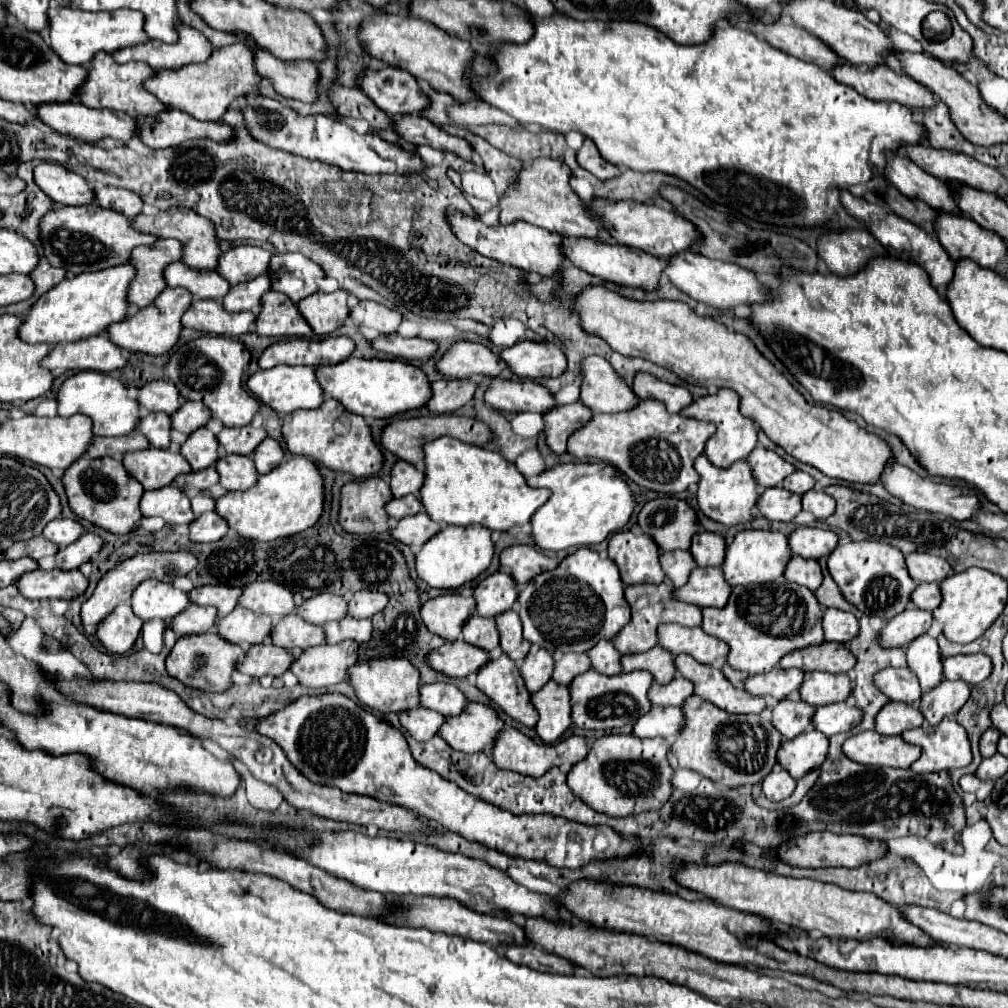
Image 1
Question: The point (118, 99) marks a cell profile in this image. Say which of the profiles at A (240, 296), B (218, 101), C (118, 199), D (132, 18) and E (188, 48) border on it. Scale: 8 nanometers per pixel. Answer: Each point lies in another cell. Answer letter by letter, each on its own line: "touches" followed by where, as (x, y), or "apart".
A: apart
B: touches (153, 93)
C: apart
D: touches (100, 51)
E: touches (134, 61)

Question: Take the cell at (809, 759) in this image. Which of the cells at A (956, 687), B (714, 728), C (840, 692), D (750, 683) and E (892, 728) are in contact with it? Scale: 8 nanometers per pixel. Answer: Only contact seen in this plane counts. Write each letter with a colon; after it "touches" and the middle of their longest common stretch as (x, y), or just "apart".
A: apart
B: touches (776, 752)
C: apart
D: apart
E: apart

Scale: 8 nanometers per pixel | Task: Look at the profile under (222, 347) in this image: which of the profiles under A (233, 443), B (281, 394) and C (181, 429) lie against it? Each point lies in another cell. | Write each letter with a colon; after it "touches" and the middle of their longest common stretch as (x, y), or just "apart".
A: touches (236, 427)
B: touches (252, 395)
C: touches (201, 403)

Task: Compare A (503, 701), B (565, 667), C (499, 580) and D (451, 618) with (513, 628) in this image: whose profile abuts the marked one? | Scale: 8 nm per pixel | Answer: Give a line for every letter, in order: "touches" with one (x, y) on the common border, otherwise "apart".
A: touches (511, 659)
B: apart
C: touches (503, 612)
D: apart

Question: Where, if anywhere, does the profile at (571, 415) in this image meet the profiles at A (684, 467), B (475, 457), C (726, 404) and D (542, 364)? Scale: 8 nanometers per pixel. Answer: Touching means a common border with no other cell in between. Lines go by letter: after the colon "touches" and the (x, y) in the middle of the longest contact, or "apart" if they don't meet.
A: touches (576, 429)
B: apart
C: apart
D: apart

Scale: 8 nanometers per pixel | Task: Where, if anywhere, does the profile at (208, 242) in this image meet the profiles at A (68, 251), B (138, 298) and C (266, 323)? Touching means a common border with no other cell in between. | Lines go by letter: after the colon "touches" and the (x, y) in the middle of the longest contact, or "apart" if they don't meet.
A: touches (142, 231)
B: touches (175, 239)
C: apart

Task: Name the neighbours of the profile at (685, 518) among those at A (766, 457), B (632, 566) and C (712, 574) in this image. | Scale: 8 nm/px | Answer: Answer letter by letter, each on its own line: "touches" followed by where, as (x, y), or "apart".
A: apart
B: touches (651, 539)
C: apart

